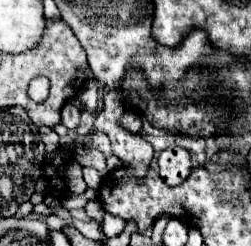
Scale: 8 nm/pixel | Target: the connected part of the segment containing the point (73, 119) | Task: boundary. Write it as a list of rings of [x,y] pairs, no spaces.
[[[66,104],[66,106],[62,108],[62,124],[64,124],[66,128],[70,128],[70,130],[80,124],[80,110],[78,110],[74,104]]]

